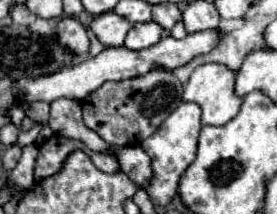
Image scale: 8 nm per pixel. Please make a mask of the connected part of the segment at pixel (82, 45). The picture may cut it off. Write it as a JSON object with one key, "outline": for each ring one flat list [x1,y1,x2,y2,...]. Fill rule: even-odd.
{"outline":[[65,16,57,26,57,38,59,42,65,42,65,46,69,46,69,50,73,50,77,56,89,52,87,28,77,18]]}

